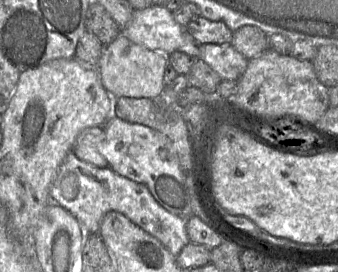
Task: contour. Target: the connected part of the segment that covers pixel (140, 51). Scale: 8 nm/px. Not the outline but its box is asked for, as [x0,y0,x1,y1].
[98,33,168,97]

